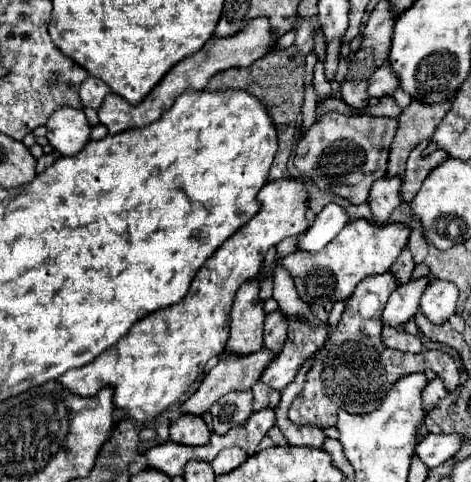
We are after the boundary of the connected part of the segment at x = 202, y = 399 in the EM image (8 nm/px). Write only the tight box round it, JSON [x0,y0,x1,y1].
[180,348,272,416]

